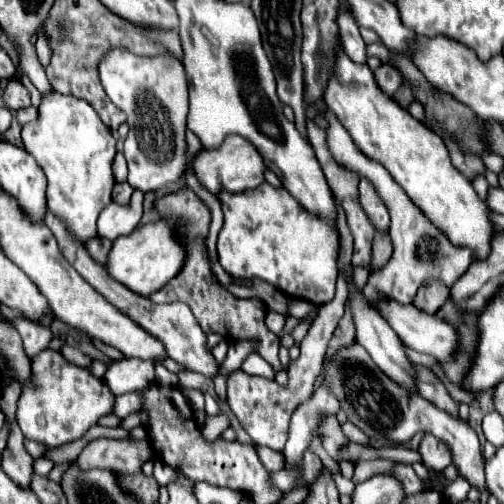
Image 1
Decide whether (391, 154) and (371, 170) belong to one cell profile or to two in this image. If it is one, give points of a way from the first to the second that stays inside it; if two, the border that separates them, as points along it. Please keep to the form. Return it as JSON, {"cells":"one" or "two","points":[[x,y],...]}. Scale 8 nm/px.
{"cells":"two","points":[[342,124],[354,139],[354,144],[368,158],[380,162],[390,172],[392,178],[406,191],[406,194],[413,199],[416,205]]}

